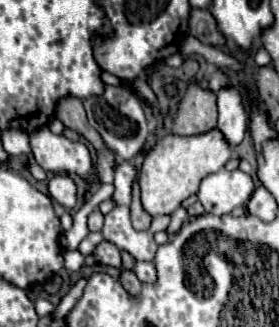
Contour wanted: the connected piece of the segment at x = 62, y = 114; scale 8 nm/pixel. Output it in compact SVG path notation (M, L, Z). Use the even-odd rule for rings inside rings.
M63 97L63 99L59 99L57 107L55 107L55 117L65 127L69 127L69 129L85 135L93 143L93 147L97 151L101 151L105 147L101 135L97 135L97 131L93 131L93 127L89 127L89 123L87 123L81 99L77 99L77 97Z

